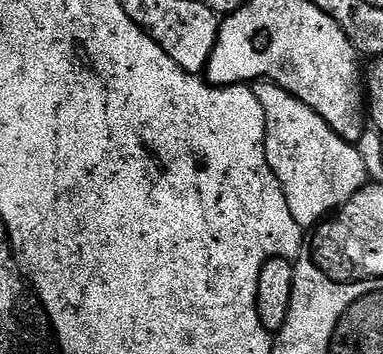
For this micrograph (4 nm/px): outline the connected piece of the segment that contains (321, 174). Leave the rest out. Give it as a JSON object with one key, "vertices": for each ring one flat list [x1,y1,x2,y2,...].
{"vertices":[[257,81,252,84,255,97,259,105,263,105,265,114,265,152,267,161,275,173,275,177,281,183,283,193,287,197,287,206,291,208,291,217,299,221,303,229,313,229,326,217,332,216,347,200,362,187,366,186,365,159,357,152,358,148,346,139,340,139,329,128,327,121,315,113,303,101,296,99,291,93,287,93,277,83]]}

